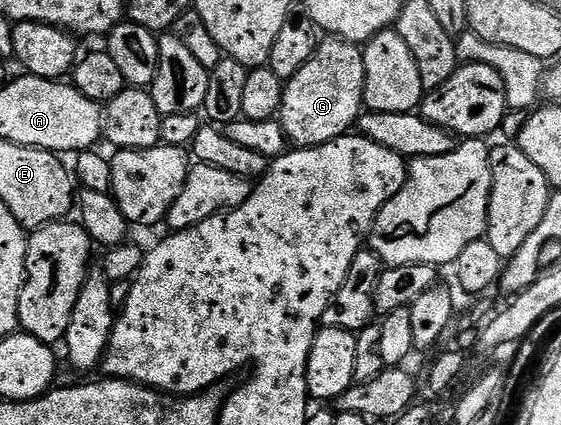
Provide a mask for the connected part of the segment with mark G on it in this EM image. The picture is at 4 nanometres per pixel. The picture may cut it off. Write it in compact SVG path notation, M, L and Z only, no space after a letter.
M325 37L318 42L317 51L295 73L295 77L287 80L283 101L279 112L279 122L286 140L294 148L318 147L324 143L335 141L341 135L348 135L358 126L365 107L365 53L356 43L348 43L345 39Z

